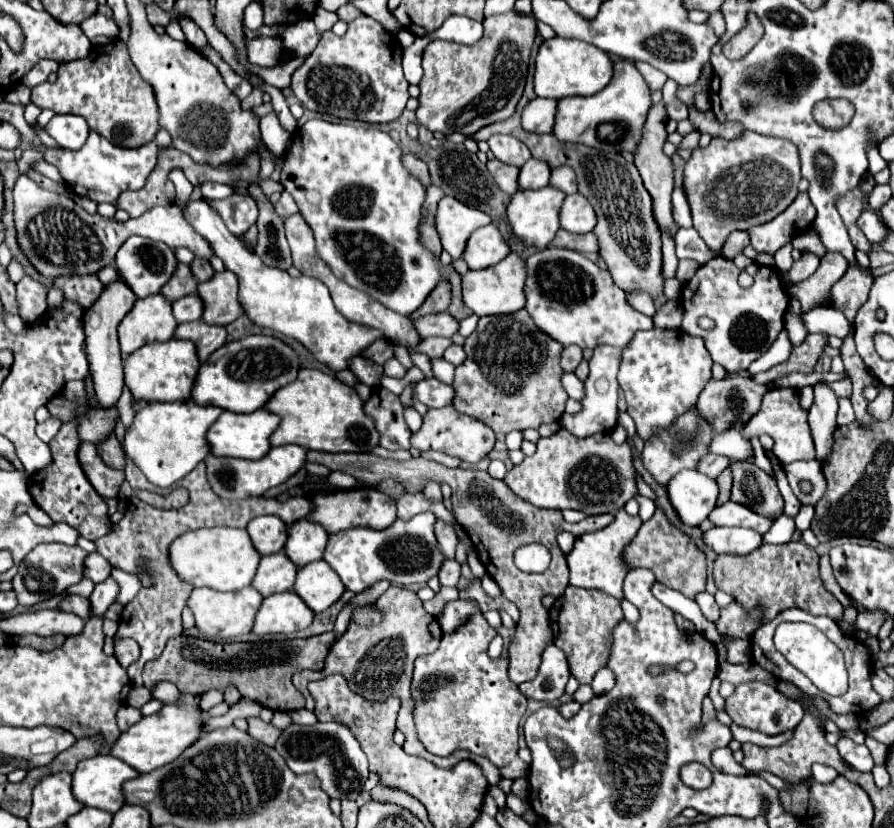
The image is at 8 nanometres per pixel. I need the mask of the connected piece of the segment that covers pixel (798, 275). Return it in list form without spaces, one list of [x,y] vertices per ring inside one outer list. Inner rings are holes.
[[[810,252],[802,254],[802,258],[800,258],[800,260],[796,260],[796,262],[792,264],[790,272],[788,272],[788,274],[790,274],[790,280],[792,280],[794,284],[798,284],[798,282],[802,282],[802,280],[810,278],[810,276],[816,272],[818,262],[820,262],[820,258],[818,258],[818,256],[814,256],[814,254],[810,254]]]

